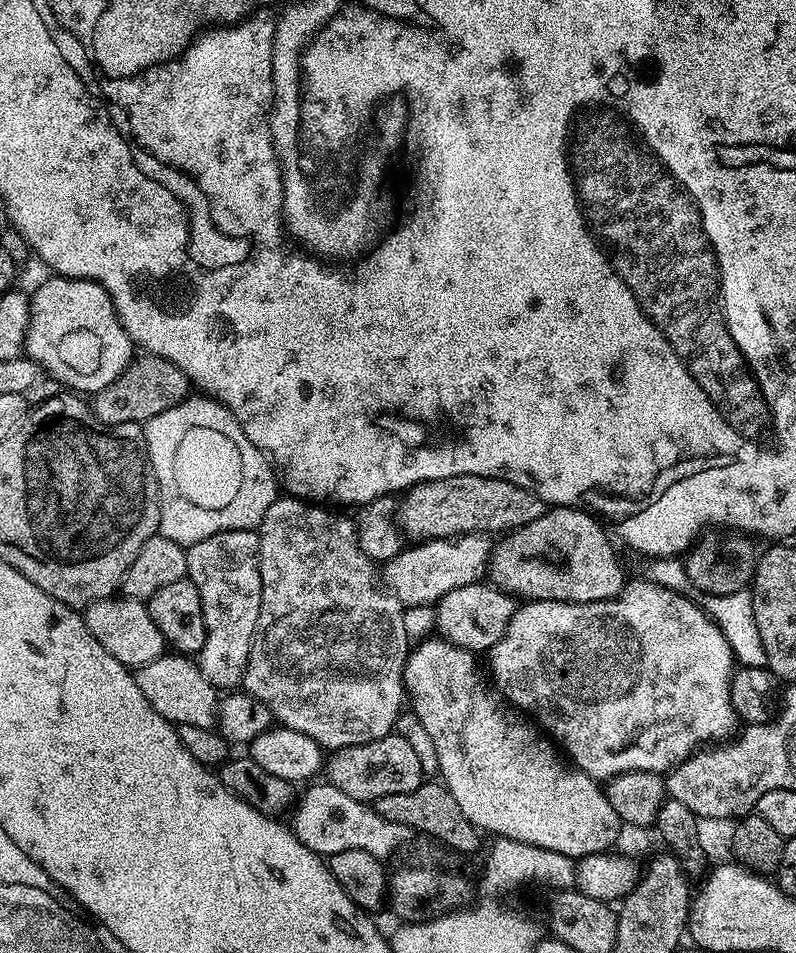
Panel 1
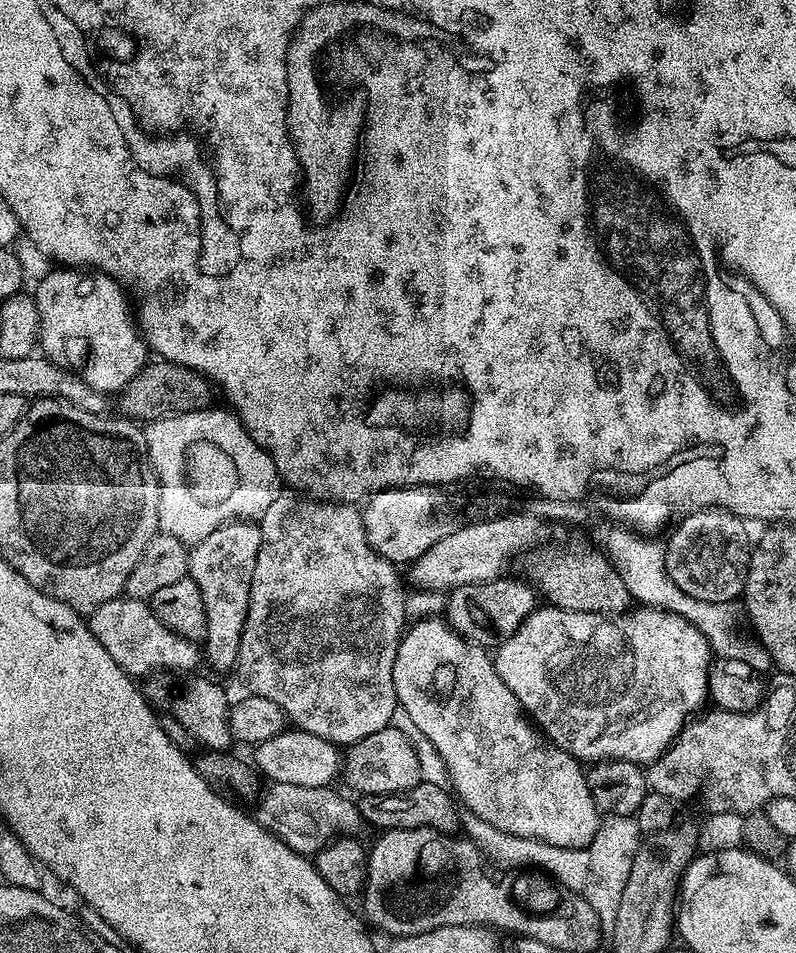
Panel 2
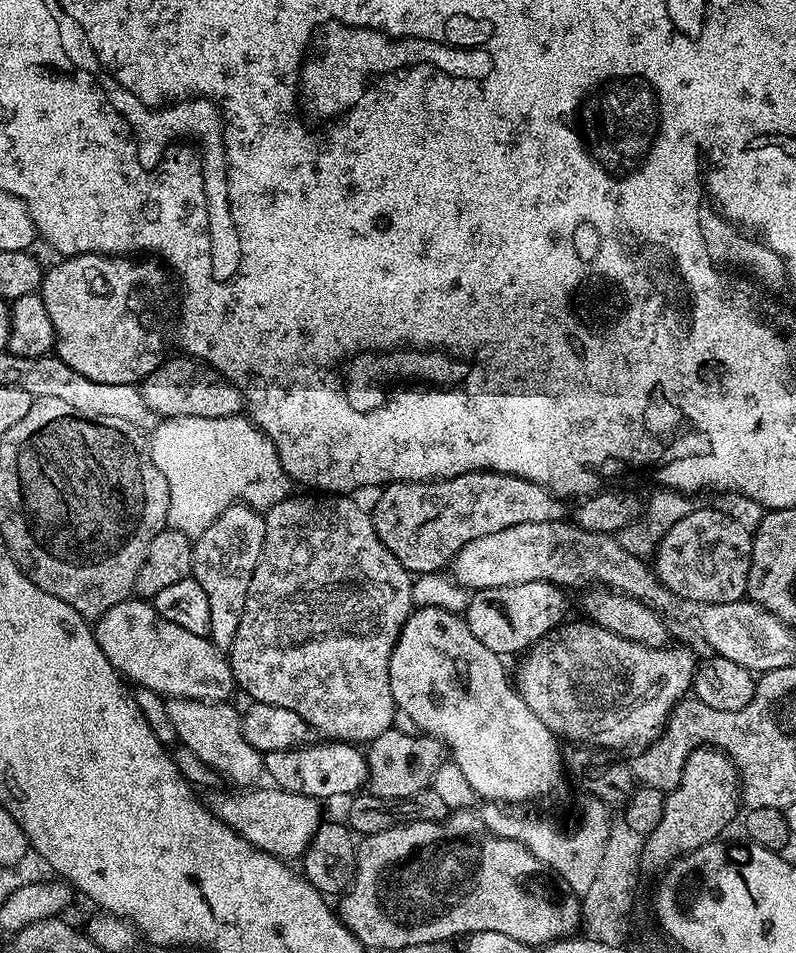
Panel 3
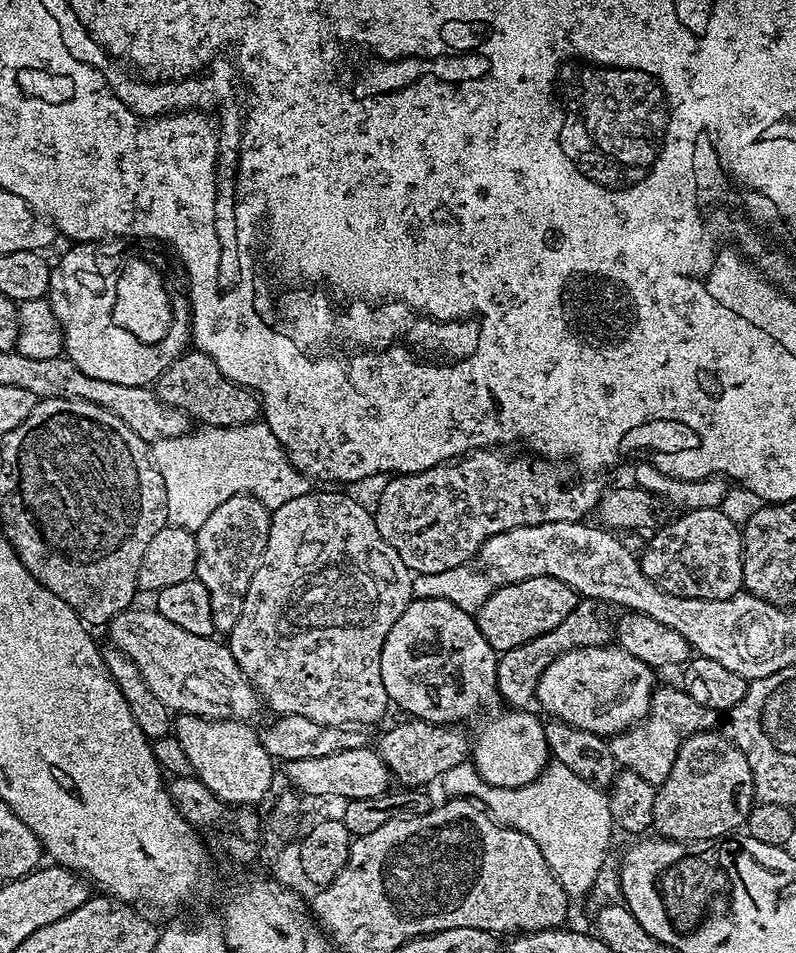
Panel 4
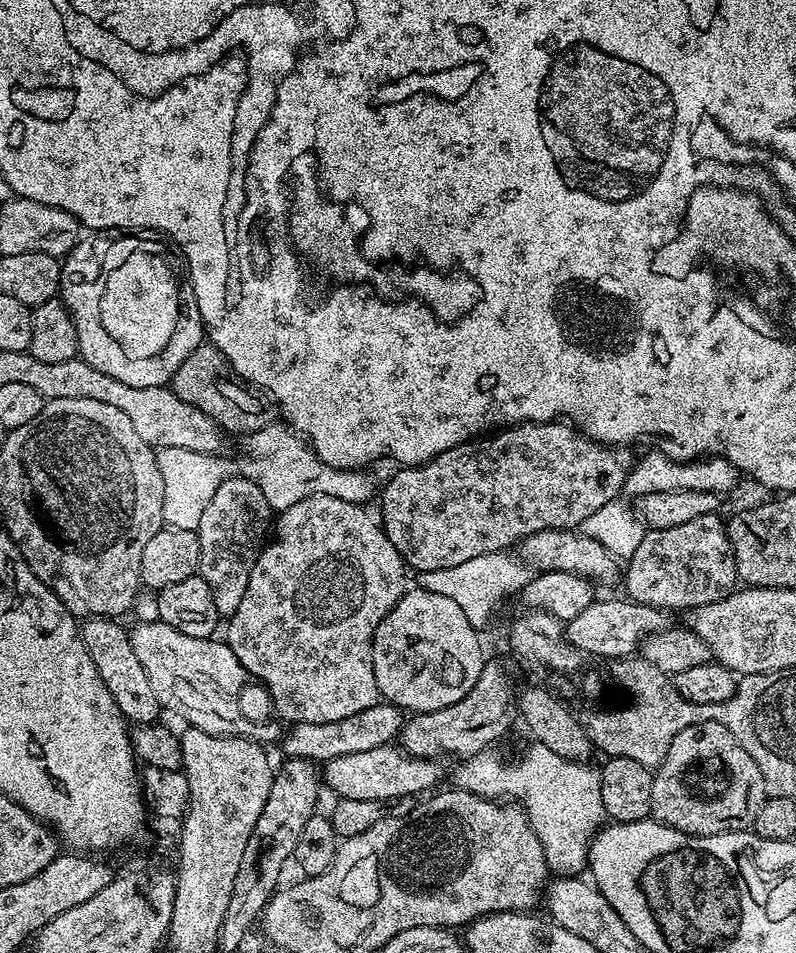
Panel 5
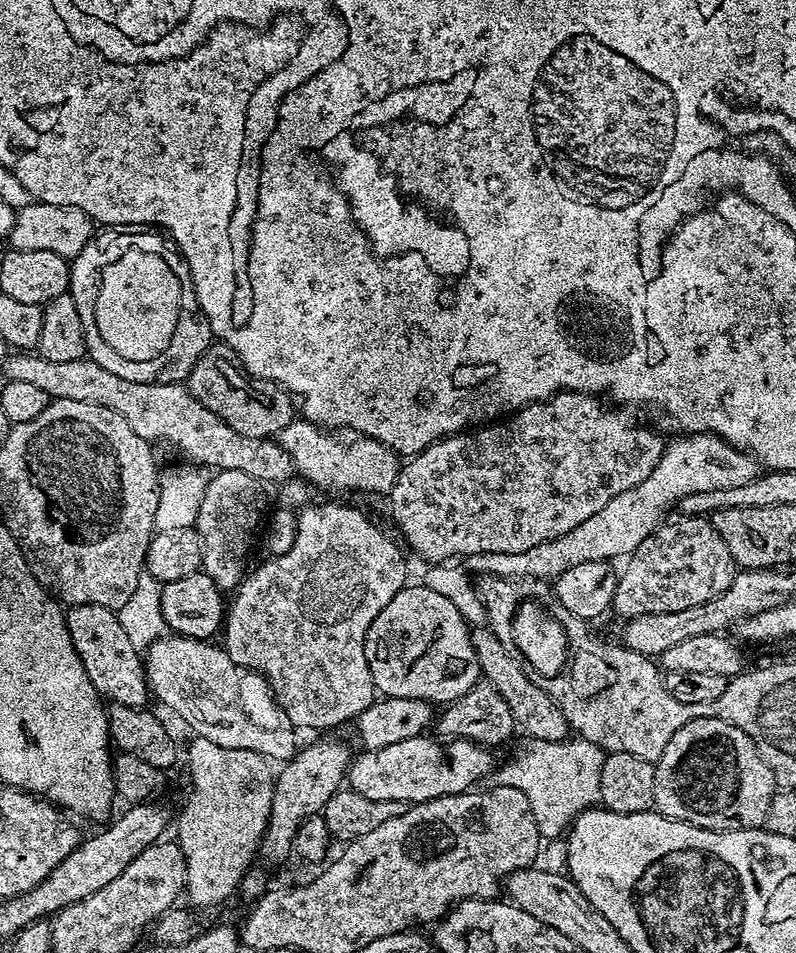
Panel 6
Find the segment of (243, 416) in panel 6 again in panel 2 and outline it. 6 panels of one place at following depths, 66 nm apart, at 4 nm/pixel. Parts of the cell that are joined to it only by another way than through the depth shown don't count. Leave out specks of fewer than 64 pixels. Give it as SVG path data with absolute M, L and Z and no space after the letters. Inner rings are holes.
M157 359L145 364L144 369L119 392L118 400L125 417L136 422L151 422L164 416L176 416L180 412L209 407L213 403L212 391L213 385L202 373L169 360Z

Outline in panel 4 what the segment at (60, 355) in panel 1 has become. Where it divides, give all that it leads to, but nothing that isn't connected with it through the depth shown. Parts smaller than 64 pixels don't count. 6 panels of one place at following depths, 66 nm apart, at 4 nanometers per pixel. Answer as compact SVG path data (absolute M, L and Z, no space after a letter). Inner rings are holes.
M124 238L73 243L72 249L62 253L60 261L51 265L46 299L62 326L66 359L74 362L82 374L102 378L102 382L118 382L118 386L146 388L155 385L157 378L189 347L192 325L189 301L178 301L176 308L172 305L159 262L139 246L139 243Z

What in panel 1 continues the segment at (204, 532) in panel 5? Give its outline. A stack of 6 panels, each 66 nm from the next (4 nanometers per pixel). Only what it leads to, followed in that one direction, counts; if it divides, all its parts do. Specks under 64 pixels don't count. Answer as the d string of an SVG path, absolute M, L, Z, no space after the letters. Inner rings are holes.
M252 530L219 532L187 549L187 579L198 586L202 614L206 622L206 642L198 653L202 674L218 690L232 690L243 685L258 610L262 606L260 573L260 538Z

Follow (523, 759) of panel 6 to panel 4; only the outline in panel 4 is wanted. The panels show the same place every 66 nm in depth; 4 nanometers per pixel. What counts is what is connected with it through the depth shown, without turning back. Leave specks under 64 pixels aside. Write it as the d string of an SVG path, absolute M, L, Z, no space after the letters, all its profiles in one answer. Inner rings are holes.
M471 759L463 760L458 766L446 770L438 781L439 787L444 787L444 796L457 800L466 800L480 805L497 824L505 824L507 828L526 834L542 850L542 858L546 858L546 866L554 874L554 878L568 891L569 897L584 896L596 884L600 871L604 868L604 859L608 856L608 847L612 844L614 825L610 814L610 802L605 789L595 788L586 778L578 778L574 770L567 766L552 762L544 769L544 773L534 782L517 788L503 788L487 784L478 774L476 765Z

